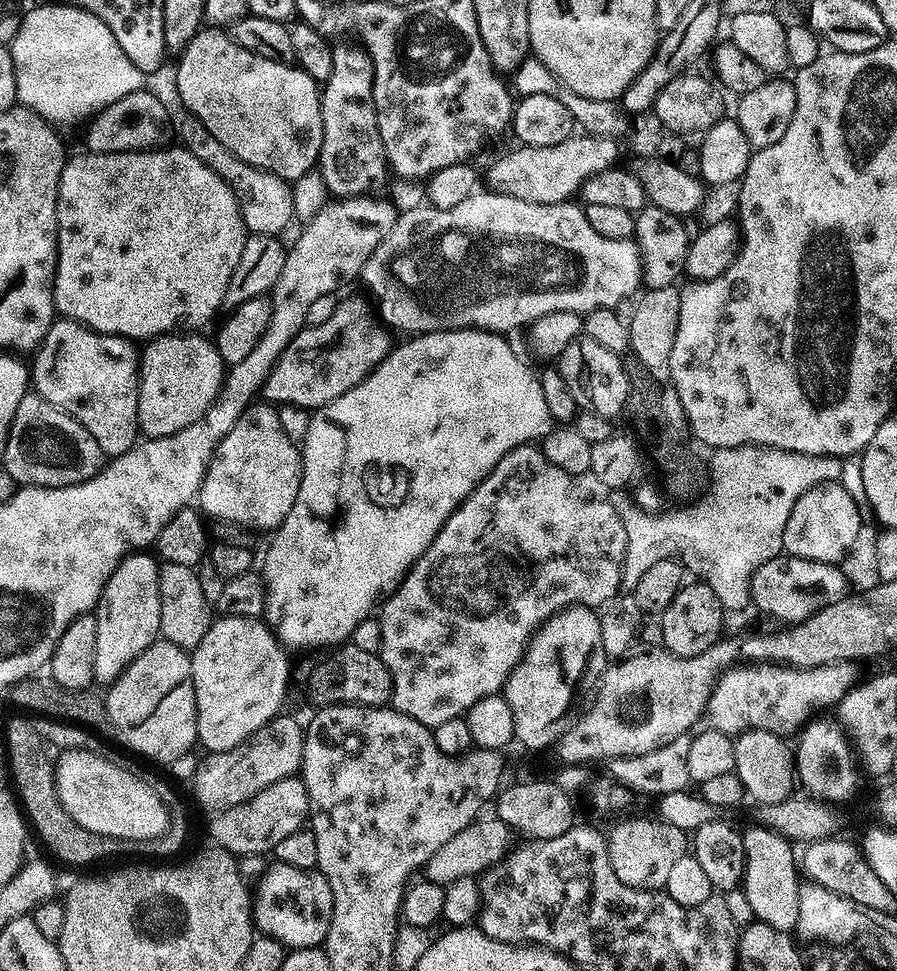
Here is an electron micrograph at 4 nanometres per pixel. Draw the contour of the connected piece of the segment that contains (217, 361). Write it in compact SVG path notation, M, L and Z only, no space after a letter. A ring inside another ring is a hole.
M169 334L147 341L143 345L140 358L140 432L145 437L157 440L163 436L178 434L178 430L186 430L186 426L194 426L194 422L203 420L208 413L208 407L216 401L216 396L220 393L225 375L226 365L218 354L215 343L211 339L203 340L200 334Z

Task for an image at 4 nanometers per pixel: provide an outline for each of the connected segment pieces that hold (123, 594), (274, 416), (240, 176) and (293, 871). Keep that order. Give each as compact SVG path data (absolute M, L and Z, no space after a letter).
M141 550L125 557L104 587L103 603L95 609L98 642L94 642L94 674L99 683L111 686L124 669L160 636L160 564L155 555Z
M268 402L253 403L216 447L200 484L199 511L240 528L271 533L290 514L294 498L298 498L301 471L301 449L286 438L279 411Z
M184 114L181 120L177 119L174 132L178 140L180 136L179 143L186 151L194 154L198 162L210 166L210 170L214 170L214 174L218 174L218 178L222 178L226 186L230 186L230 190L236 195L245 229L253 236L279 237L280 231L294 219L289 181L250 166L242 162L242 158L230 154L230 150L226 150L226 146L222 146L222 142L218 142L218 138L214 138L214 134L210 134L210 130L206 130L206 126L202 126L202 122L198 122L194 115Z
M279 862L273 863L273 865L273 868L270 868L270 866L268 866L263 869L263 873L258 880L258 883L260 883L260 885L258 885L257 888L254 888L252 919L254 921L255 931L259 933L261 937L267 938L269 940L274 940L277 944L283 946L288 950L303 950L306 948L319 949L321 945L323 945L325 941L327 941L328 931L330 930L330 926L332 925L332 891L330 890L330 886L326 882L326 878L321 875L318 870L295 868L294 866L290 866L289 864L282 864Z

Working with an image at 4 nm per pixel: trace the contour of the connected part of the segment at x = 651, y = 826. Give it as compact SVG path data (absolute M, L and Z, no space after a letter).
M653 818L653 820L628 820L625 824L618 825L613 830L612 836L610 832L607 842L610 862L614 866L614 874L618 874L621 885L625 889L637 888L640 892L652 892L655 888L665 887L664 889L667 889L670 881L673 879L673 877L671 878L672 871L679 866L680 859L687 852L690 852L689 833L683 832L672 824L665 824L656 818Z

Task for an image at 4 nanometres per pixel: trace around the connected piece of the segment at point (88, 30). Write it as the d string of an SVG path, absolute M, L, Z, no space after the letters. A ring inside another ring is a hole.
M70 2L44 4L41 8L24 12L10 51L16 75L17 101L53 126L80 123L83 125L106 106L118 102L118 98L126 98L126 94L134 94L145 87L145 73L140 72L138 66L130 62L130 58L126 58L126 50L122 50L122 46L118 46L118 38L110 34L110 26L94 18L94 14L75 8Z

